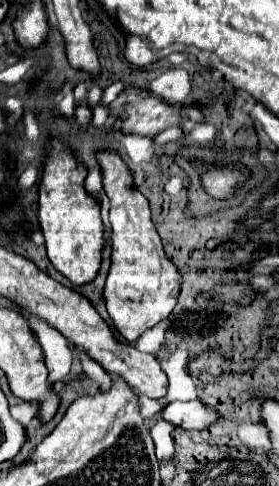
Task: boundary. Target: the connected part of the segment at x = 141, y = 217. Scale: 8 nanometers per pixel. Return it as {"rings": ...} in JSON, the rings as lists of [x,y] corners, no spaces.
{"rings":[[[98,153],[102,165],[104,191],[110,197],[112,227],[112,267],[104,287],[108,315],[128,343],[170,315],[180,293],[180,273],[164,255],[160,237],[150,221],[148,199],[132,189],[132,177],[116,153]]]}

